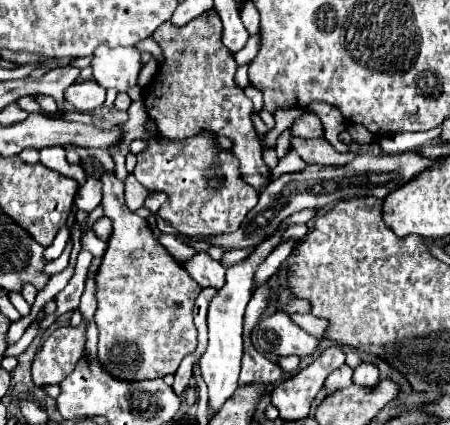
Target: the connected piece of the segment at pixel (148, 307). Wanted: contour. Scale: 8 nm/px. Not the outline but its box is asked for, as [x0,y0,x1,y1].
[96,172,202,380]

